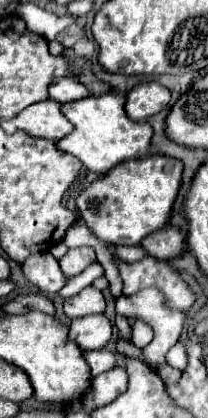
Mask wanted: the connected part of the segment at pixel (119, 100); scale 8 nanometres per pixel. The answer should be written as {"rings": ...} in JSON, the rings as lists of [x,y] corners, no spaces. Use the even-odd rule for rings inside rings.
{"rings":[[[108,91],[104,95],[88,95],[84,99],[68,101],[62,105],[62,115],[74,125],[72,133],[56,141],[56,147],[68,155],[74,155],[86,169],[102,175],[110,167],[124,159],[140,157],[148,153],[152,127],[146,121],[130,121],[124,111],[124,95]]]}

